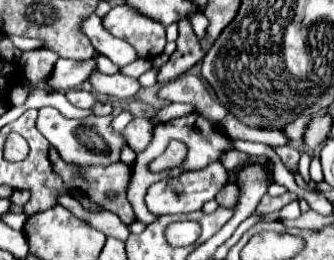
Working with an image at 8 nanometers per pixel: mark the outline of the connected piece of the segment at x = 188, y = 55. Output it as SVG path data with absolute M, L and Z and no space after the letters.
M187 18L179 20L179 38L177 38L177 54L171 54L169 62L165 66L161 66L159 70L159 84L167 84L175 78L179 78L181 74L185 74L191 66L195 66L203 56L205 50L201 46L201 42L197 40L193 26Z

